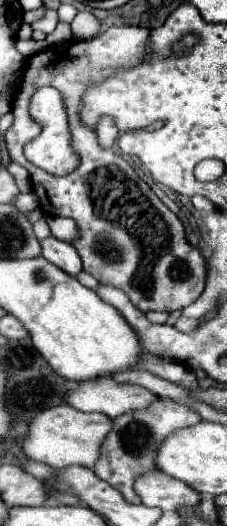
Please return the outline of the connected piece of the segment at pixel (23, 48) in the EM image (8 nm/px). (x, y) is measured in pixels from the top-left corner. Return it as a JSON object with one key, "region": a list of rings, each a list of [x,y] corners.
{"region":[[[16,38],[16,46],[18,46],[18,52],[24,52],[26,56],[32,56],[32,54],[38,54],[42,50],[48,48],[48,42],[46,40],[22,40],[22,38]]]}

